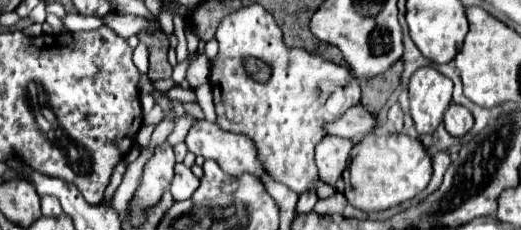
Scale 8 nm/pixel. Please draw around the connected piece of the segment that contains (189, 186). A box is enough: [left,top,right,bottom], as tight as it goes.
[171,163,199,201]

